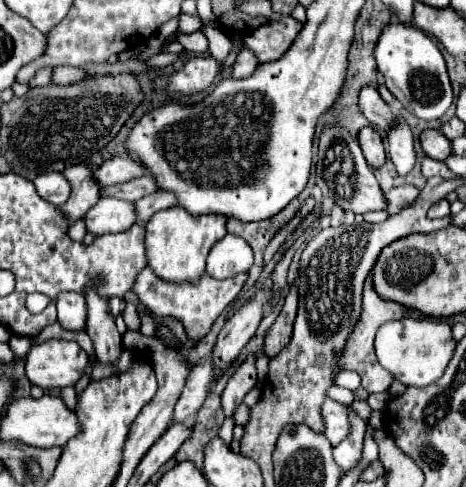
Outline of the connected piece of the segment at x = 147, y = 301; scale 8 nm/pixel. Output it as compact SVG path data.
M146 267L140 275L138 281L134 283L132 291L138 295L138 299L154 313L154 315L162 315L162 317L174 317L184 325L184 331L188 337L198 337L198 341L202 337L208 335L212 323L218 319L218 315L238 297L238 293L242 291L244 283L248 279L248 273L240 273L236 277L230 279L214 279L208 273L204 273L196 283L168 283L162 281L150 267Z

